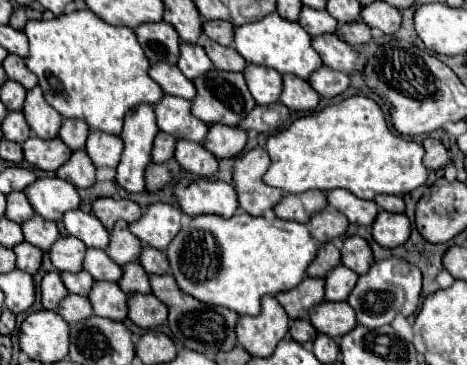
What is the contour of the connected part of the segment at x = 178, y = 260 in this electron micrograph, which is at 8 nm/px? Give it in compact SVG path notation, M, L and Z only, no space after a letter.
M237 212L231 218L219 214L193 216L165 250L171 274L179 288L205 302L225 306L241 316L257 316L261 296L295 288L317 254L307 224L281 218L263 218Z

